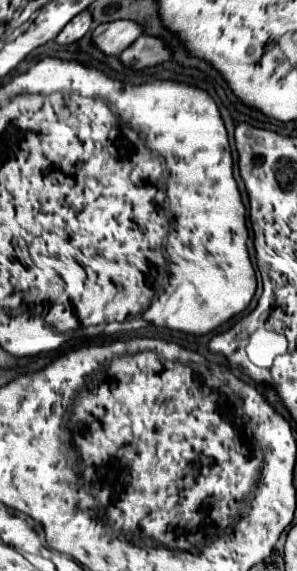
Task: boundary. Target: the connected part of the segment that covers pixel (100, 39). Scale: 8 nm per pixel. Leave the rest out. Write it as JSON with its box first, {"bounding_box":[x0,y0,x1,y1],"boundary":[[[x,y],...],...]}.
{"bounding_box":[91,21,143,57],"boundary":[[[111,21],[111,23],[97,25],[93,29],[91,41],[103,55],[111,57],[127,49],[141,33],[143,29],[133,21]]]}

